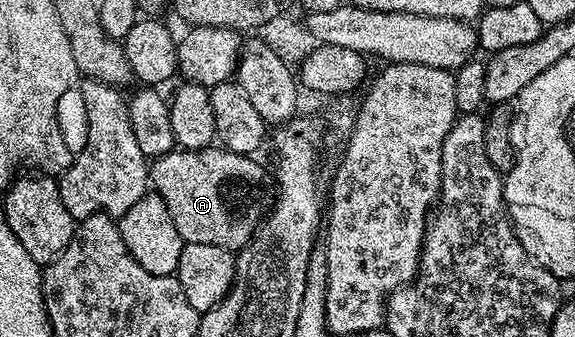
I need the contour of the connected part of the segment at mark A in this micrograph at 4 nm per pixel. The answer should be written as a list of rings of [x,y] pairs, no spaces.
[[[223,147],[177,148],[155,158],[150,165],[150,185],[166,203],[174,227],[185,245],[210,243],[214,247],[239,251],[250,240],[248,197],[256,193],[264,169],[251,156],[232,153]]]

